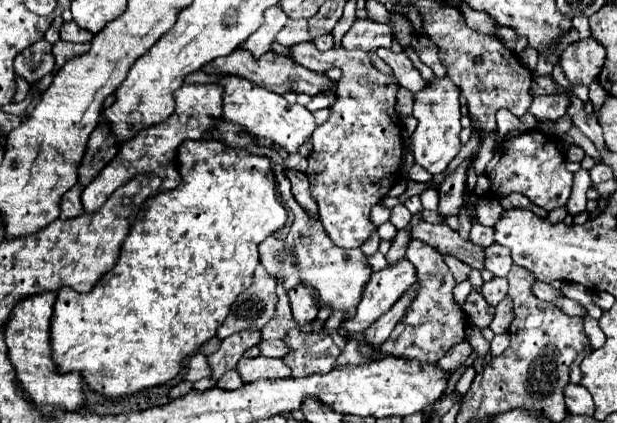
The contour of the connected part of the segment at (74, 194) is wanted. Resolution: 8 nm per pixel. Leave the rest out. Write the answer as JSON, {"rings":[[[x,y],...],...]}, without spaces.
{"rings":[[[79,185],[71,187],[71,191],[67,191],[63,195],[63,201],[61,201],[61,219],[73,219],[73,217],[79,217],[83,213],[83,205],[81,205],[81,189]]]}

